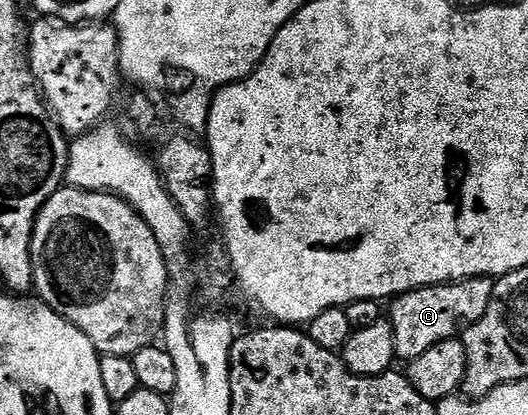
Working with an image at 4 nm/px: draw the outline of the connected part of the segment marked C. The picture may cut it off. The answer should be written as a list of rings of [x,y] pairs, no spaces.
[[[480,277],[463,279],[459,283],[437,283],[394,296],[389,303],[389,318],[396,360],[416,359],[441,341],[460,338],[463,332],[485,317],[485,309],[489,309],[494,288],[494,278]]]

